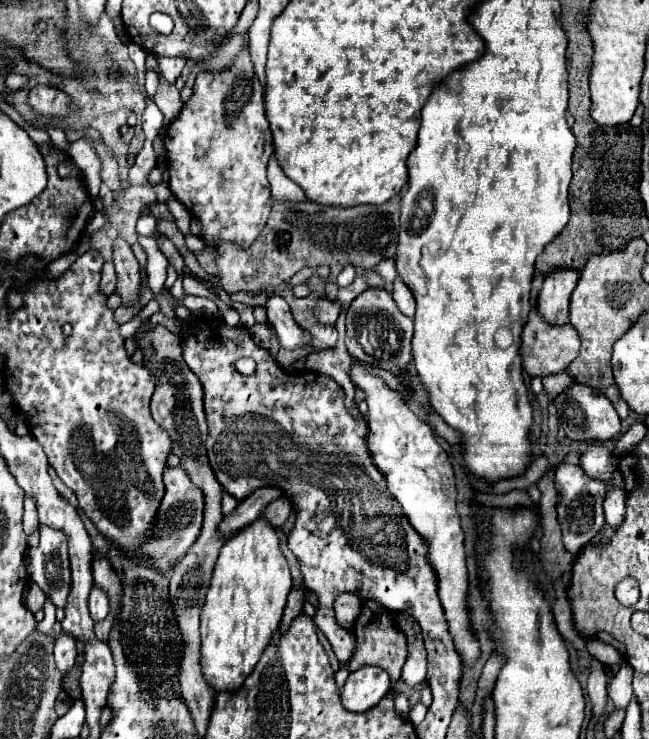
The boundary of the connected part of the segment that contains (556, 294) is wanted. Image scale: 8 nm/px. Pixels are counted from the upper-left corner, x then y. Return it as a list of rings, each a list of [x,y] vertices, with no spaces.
[[[558,269],[544,279],[544,287],[538,295],[538,311],[548,325],[568,323],[568,301],[578,283],[578,273],[574,269]]]

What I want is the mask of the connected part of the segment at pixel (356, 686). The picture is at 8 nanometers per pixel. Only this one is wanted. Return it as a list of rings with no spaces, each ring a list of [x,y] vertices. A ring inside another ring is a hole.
[[[362,667],[348,675],[340,691],[340,699],[348,711],[364,713],[376,707],[388,691],[390,691],[390,677],[384,669]]]

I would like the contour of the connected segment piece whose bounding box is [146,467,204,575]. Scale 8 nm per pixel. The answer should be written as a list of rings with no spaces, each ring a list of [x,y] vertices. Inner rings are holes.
[[[168,467],[164,473],[164,481],[166,497],[162,499],[158,521],[154,525],[154,541],[146,543],[146,549],[150,549],[150,553],[154,553],[156,557],[154,567],[162,575],[166,575],[172,569],[170,557],[174,557],[174,553],[186,553],[194,545],[204,519],[204,493],[190,481],[190,477],[186,477],[186,471],[182,467]]]

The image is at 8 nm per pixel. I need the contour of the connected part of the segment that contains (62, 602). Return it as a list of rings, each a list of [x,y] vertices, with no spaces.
[[[40,525],[40,543],[36,549],[28,549],[26,555],[26,567],[30,579],[46,593],[46,597],[60,609],[66,609],[66,599],[70,595],[70,585],[72,585],[72,575],[70,575],[70,559],[68,559],[68,545],[66,545],[66,535],[58,529],[52,527],[42,527]]]

